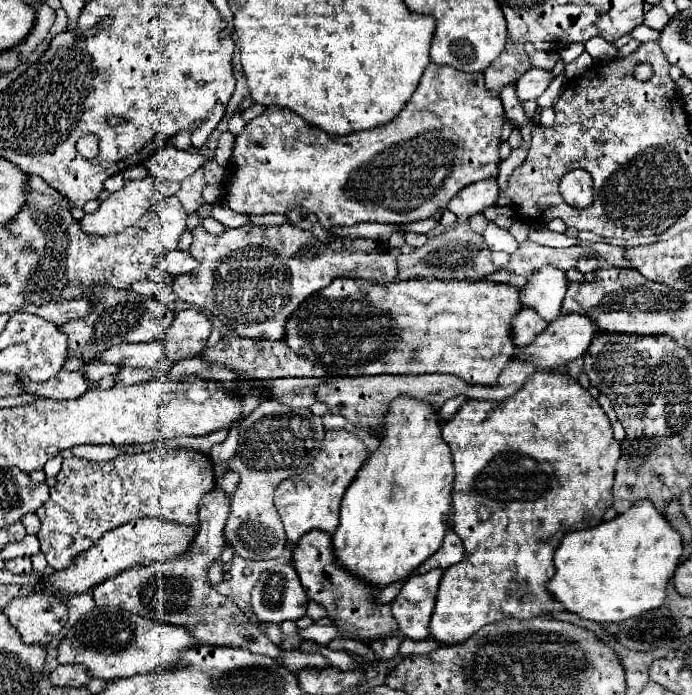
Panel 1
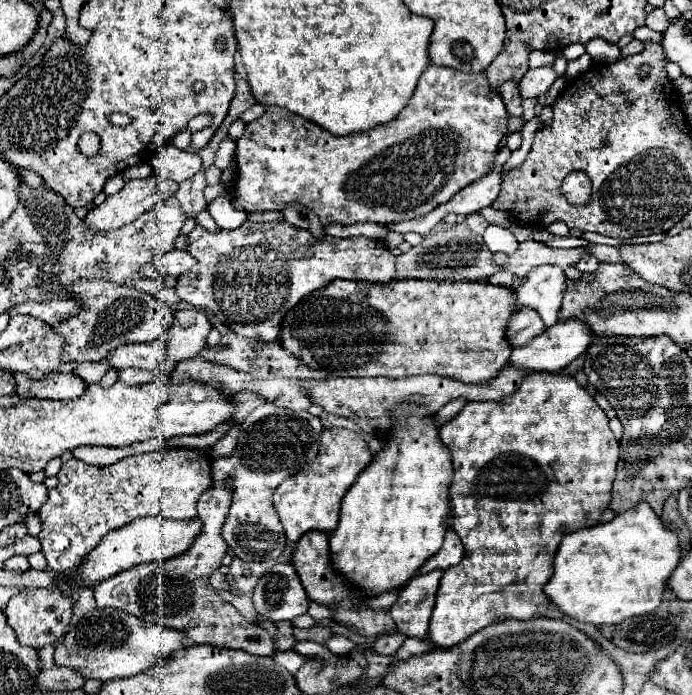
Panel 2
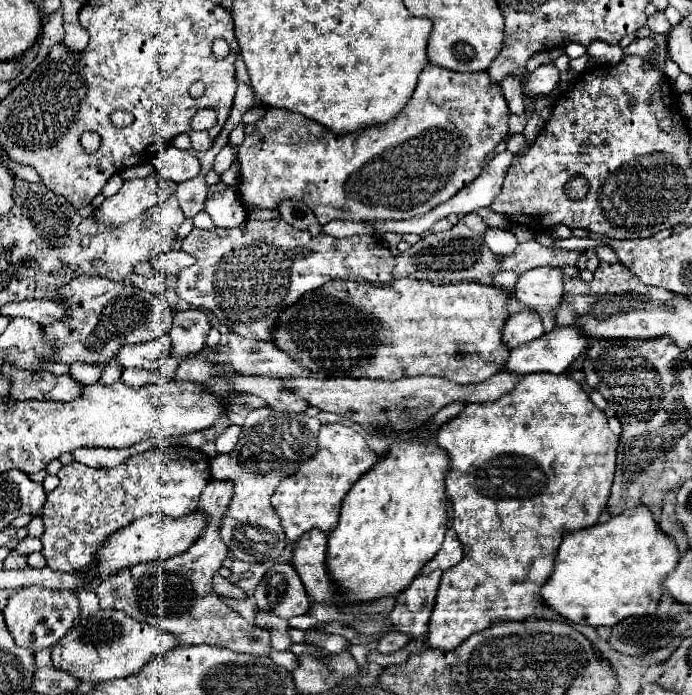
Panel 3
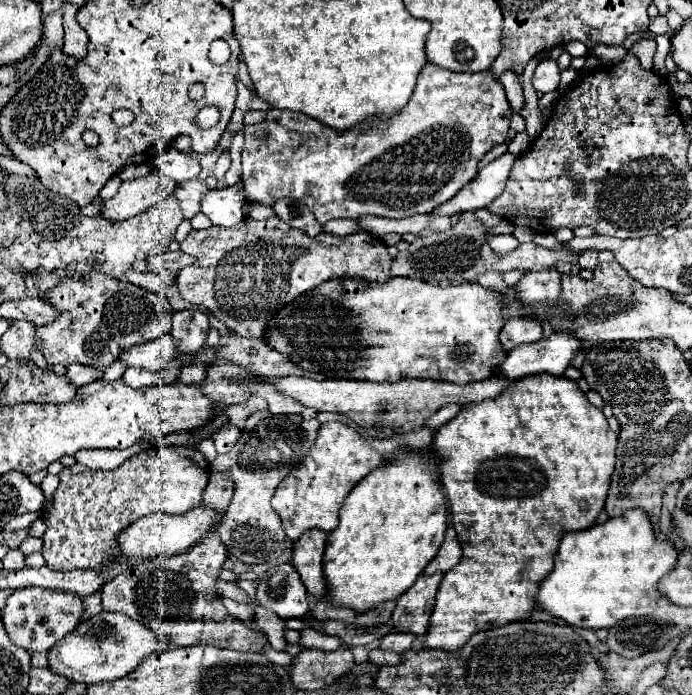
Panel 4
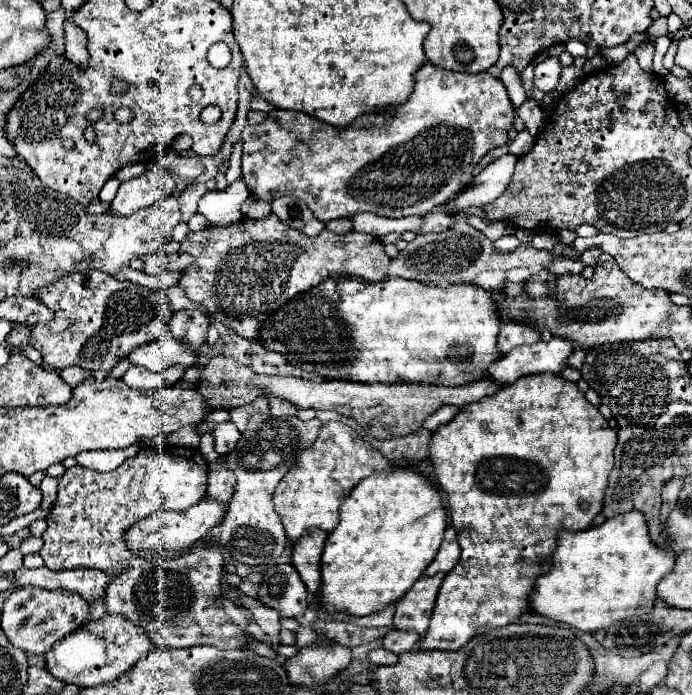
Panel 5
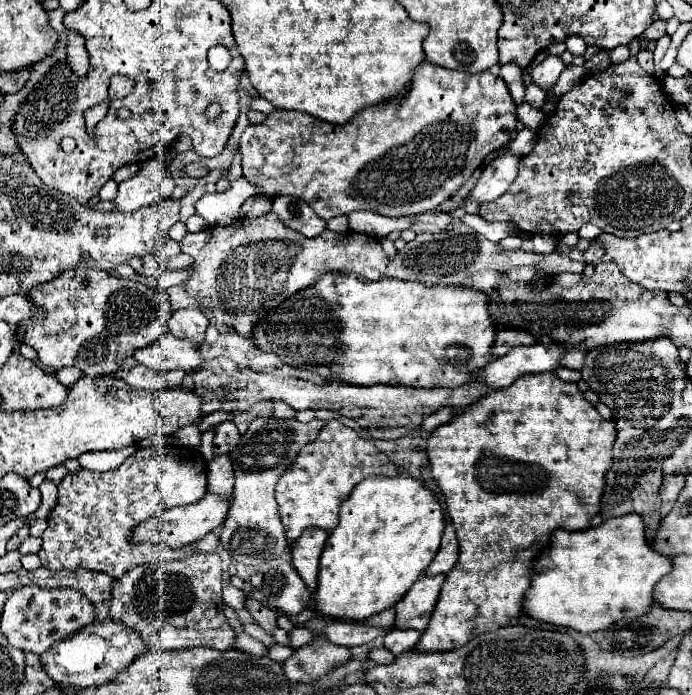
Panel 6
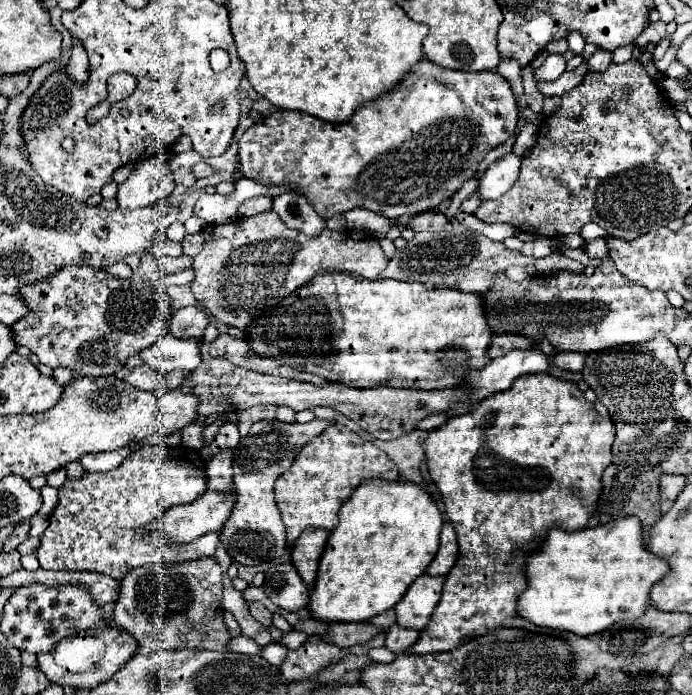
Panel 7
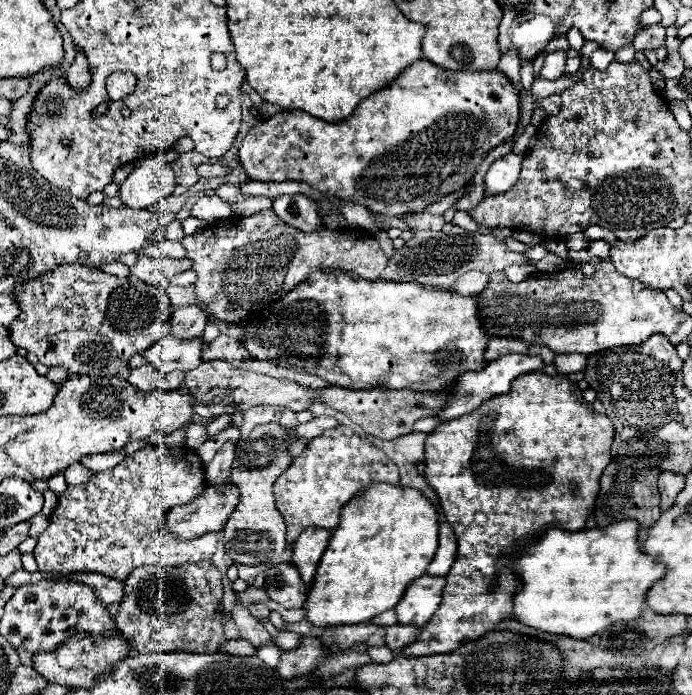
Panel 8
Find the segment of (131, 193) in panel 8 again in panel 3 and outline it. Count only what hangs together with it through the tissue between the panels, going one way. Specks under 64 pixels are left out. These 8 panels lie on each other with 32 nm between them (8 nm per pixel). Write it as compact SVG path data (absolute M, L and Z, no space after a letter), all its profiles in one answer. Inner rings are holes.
M154 170L146 178L124 182L118 194L114 194L112 198L106 198L102 206L96 208L96 214L92 218L100 224L104 222L108 226L120 226L140 216L140 212L144 214L156 202L166 200L170 194L172 194L172 184L162 176L156 176L156 170Z

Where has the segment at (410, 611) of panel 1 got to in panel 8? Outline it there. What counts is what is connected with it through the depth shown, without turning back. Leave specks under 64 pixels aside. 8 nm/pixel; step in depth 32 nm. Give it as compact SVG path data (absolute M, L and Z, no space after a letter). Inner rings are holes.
M422 574L420 578L416 578L406 588L402 600L396 606L398 622L414 624L414 626L422 628L436 612L440 600L442 600L444 584L446 584L446 580L442 576Z

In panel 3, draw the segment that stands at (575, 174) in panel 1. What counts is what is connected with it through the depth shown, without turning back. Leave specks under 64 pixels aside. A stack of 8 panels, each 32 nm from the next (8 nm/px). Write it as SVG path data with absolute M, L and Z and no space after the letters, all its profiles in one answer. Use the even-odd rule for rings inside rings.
M578 176L578 178L570 178L566 192L568 192L570 198L576 198L576 200L578 200L578 198L584 198L586 192L588 192L586 178L582 178L582 176Z

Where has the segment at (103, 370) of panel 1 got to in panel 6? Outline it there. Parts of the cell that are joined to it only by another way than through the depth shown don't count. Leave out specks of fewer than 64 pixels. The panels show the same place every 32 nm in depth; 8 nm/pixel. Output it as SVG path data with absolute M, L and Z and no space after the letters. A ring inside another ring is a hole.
M60 368L60 370L56 370L56 378L64 386L72 386L72 382L76 382L82 376L84 374L80 370L76 370L76 368Z

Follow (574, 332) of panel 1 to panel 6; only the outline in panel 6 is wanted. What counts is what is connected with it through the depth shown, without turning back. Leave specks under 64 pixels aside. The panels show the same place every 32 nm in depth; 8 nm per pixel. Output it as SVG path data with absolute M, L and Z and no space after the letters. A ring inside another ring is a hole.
M552 342L548 348L542 344L534 346L522 346L522 348L512 348L502 358L494 358L480 376L476 376L474 382L486 384L490 390L500 390L508 388L516 378L524 374L540 374L540 372L552 372L558 368L558 360L566 348L562 344Z

